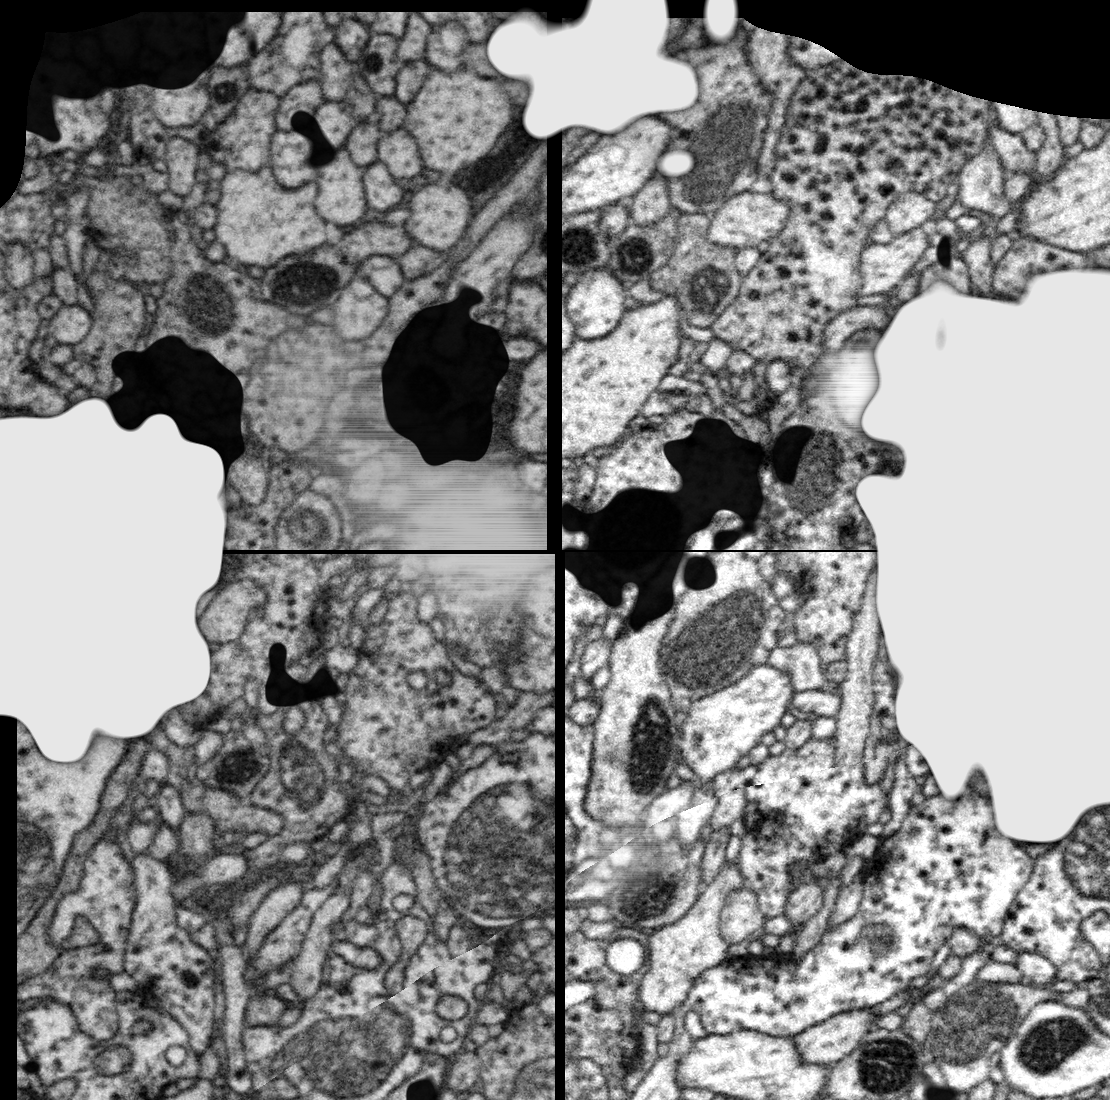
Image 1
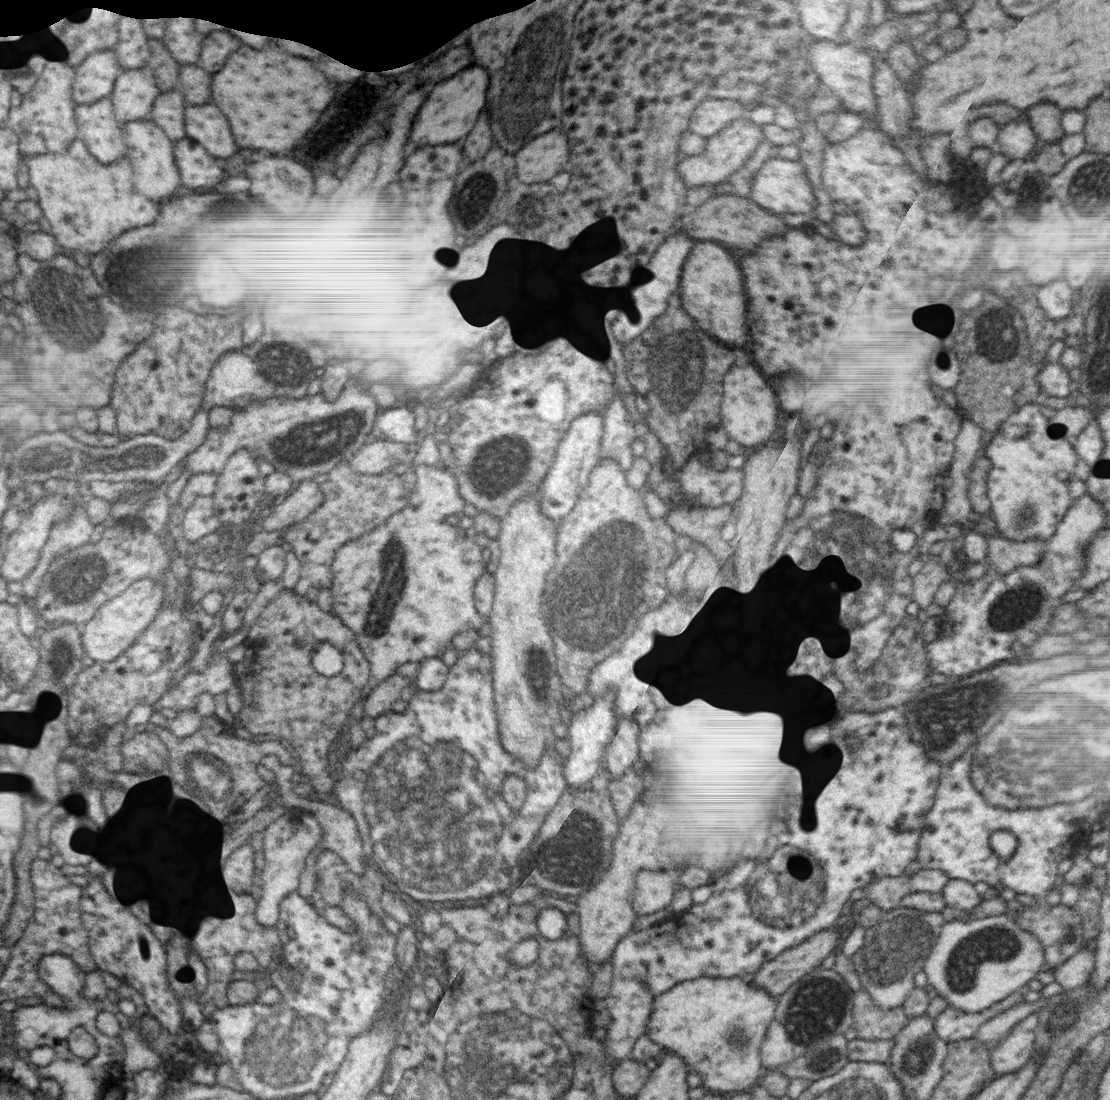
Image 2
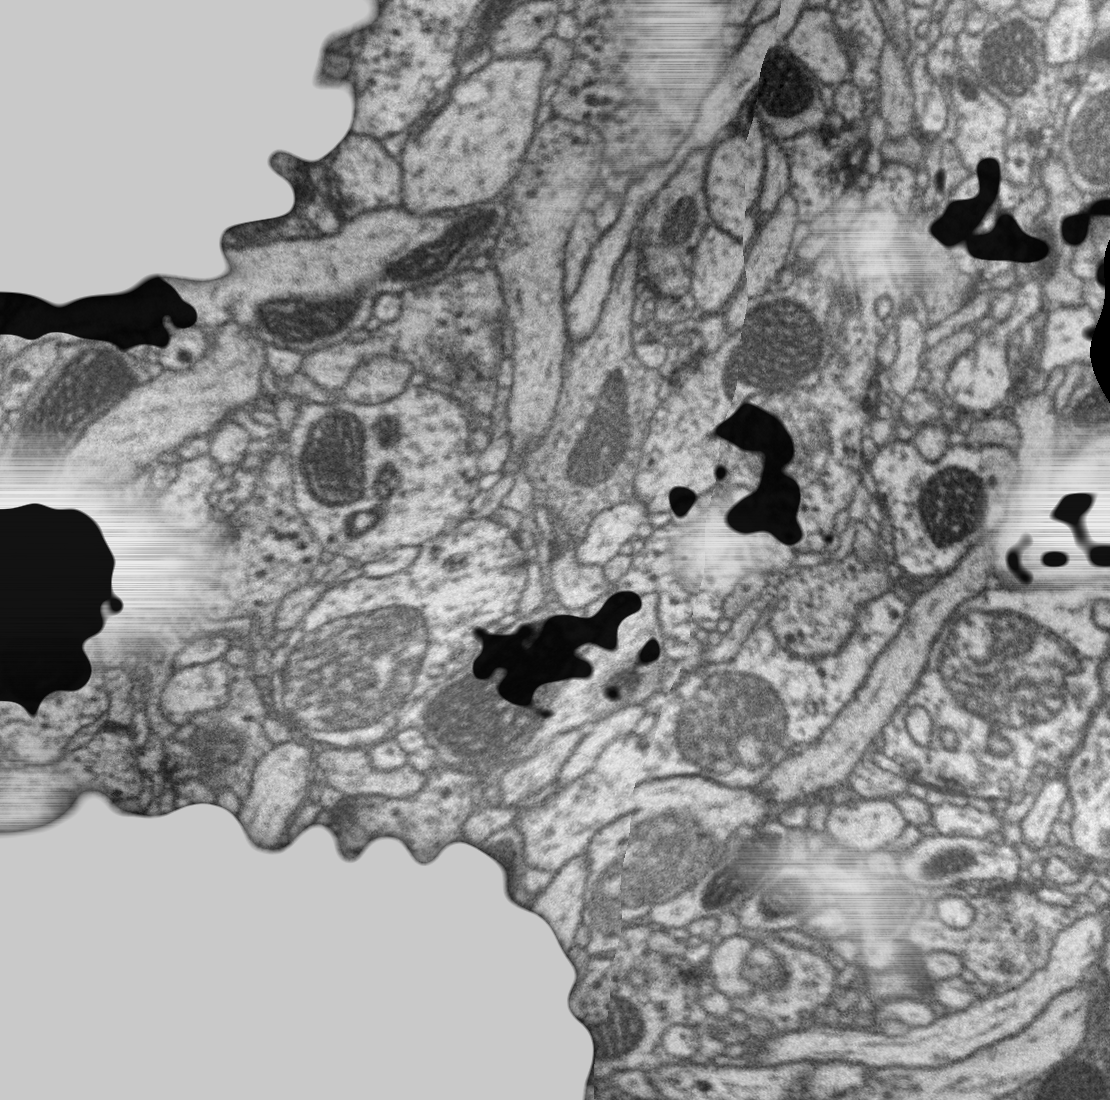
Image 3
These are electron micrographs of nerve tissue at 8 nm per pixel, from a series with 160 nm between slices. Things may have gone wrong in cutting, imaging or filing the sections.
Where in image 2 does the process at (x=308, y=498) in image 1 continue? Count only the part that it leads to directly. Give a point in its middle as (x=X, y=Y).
(x=198, y=521)

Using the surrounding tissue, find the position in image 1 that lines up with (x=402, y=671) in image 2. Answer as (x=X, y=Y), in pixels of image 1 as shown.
(x=518, y=709)

